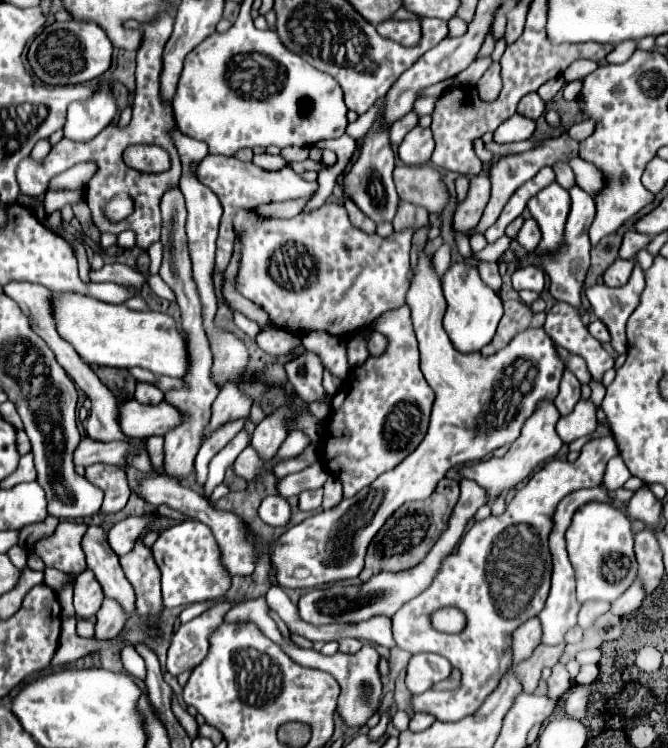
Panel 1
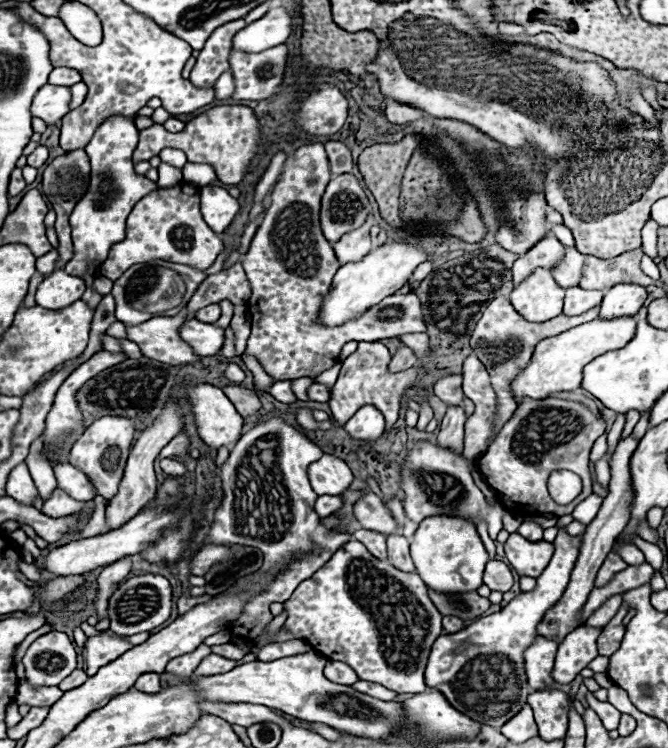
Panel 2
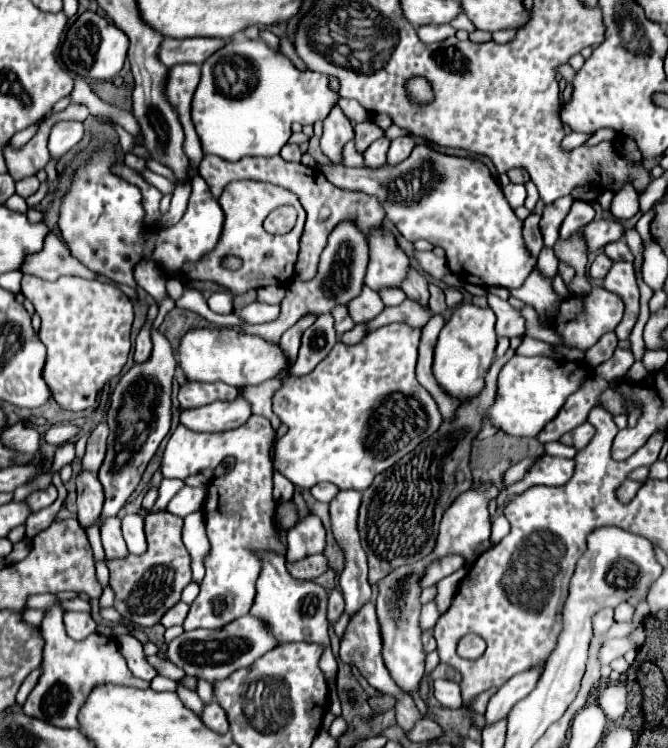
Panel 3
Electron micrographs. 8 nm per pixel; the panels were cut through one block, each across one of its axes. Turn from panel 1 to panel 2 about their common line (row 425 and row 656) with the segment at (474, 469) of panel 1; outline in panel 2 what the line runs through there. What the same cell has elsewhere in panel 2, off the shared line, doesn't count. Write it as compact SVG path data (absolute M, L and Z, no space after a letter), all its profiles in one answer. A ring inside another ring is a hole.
M542 636L534 642L534 646L526 650L524 654L526 676L528 676L528 686L532 690L548 690L554 684L552 668L554 668L556 652L558 652L558 644Z

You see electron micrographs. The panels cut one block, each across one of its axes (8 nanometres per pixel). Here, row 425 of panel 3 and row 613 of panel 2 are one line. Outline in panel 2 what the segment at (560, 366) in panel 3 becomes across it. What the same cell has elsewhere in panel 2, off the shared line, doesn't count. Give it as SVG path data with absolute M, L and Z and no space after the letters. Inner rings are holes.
M560 528L554 540L554 556L536 578L536 588L512 598L500 612L478 618L460 632L440 636L430 652L426 666L426 684L440 690L448 702L462 714L480 724L500 728L518 714L530 694L524 670L524 650L538 638L538 624L544 614L562 598L570 572L576 564L582 536L570 536ZM504 654L504 656L498 656Z

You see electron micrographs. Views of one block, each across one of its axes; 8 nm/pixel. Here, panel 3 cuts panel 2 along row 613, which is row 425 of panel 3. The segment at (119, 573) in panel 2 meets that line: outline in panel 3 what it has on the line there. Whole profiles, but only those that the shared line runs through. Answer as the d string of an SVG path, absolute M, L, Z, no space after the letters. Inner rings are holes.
M100 422L90 438L88 438L88 446L86 446L86 456L82 460L82 466L88 468L88 470L94 470L98 472L98 466L102 464L104 460L104 452L106 452L106 438L108 438L108 426L106 422Z

